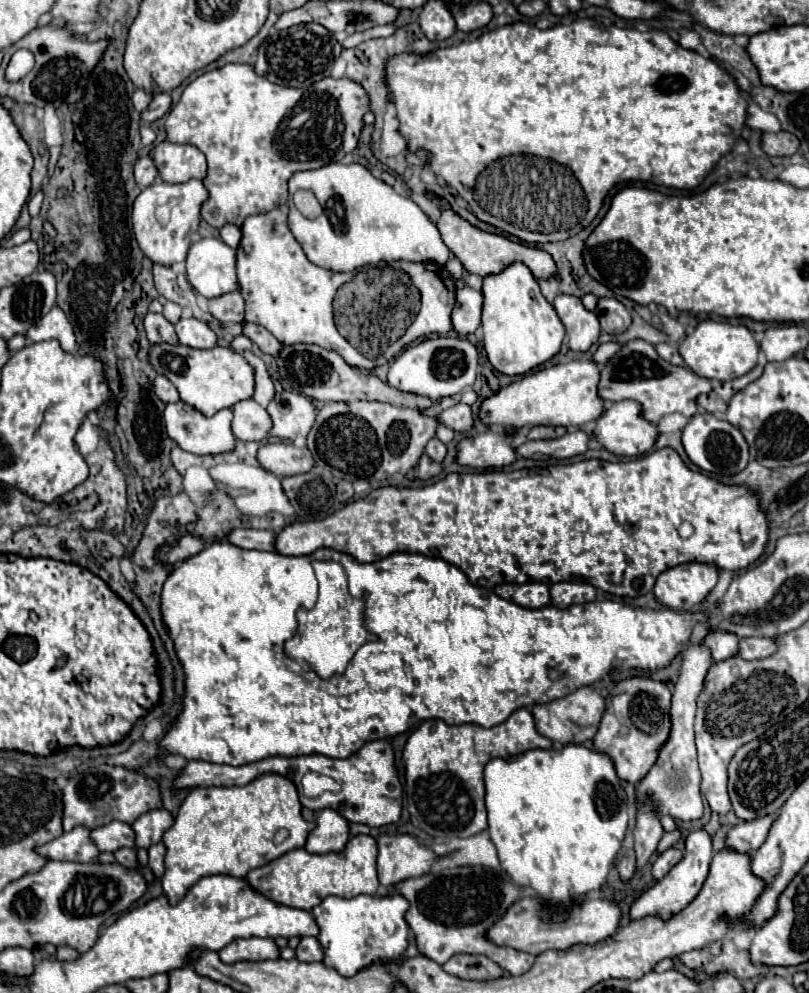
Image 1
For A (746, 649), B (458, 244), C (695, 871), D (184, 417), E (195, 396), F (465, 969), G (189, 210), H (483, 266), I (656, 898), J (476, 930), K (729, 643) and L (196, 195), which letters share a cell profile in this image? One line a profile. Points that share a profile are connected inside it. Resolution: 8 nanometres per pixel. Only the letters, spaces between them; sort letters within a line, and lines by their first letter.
A
B H
C I
D
E
F
G L
J
K

